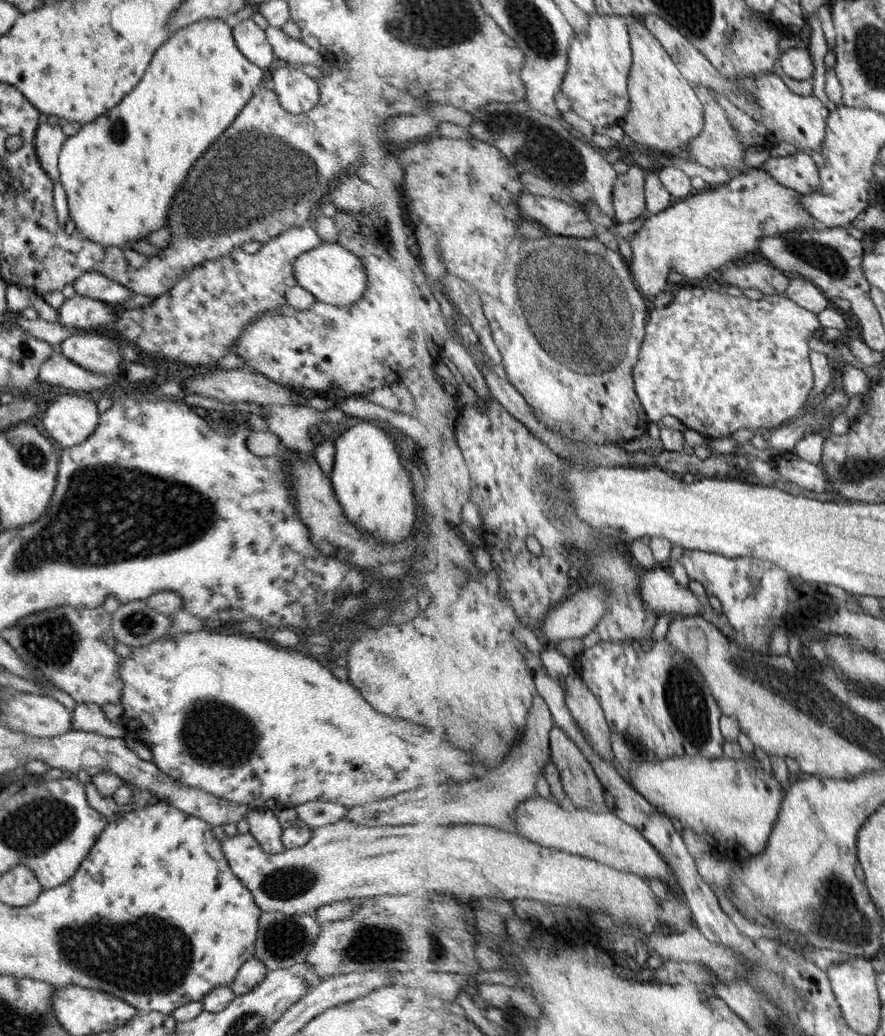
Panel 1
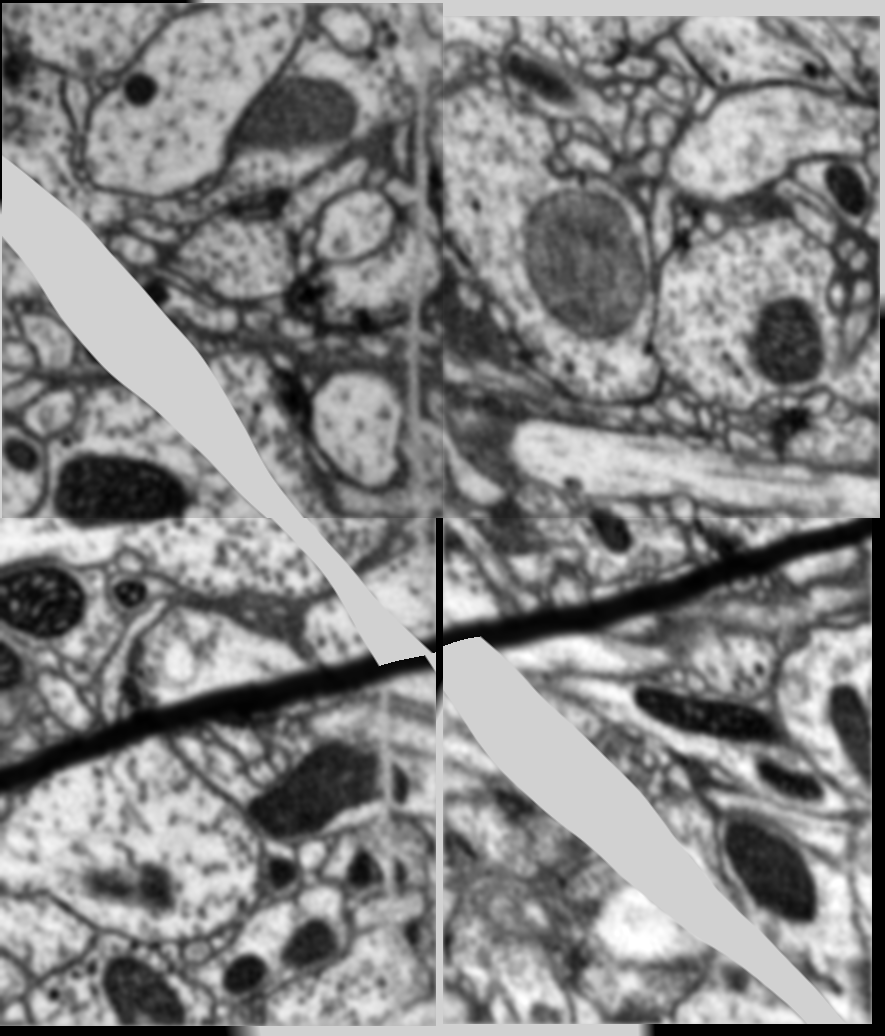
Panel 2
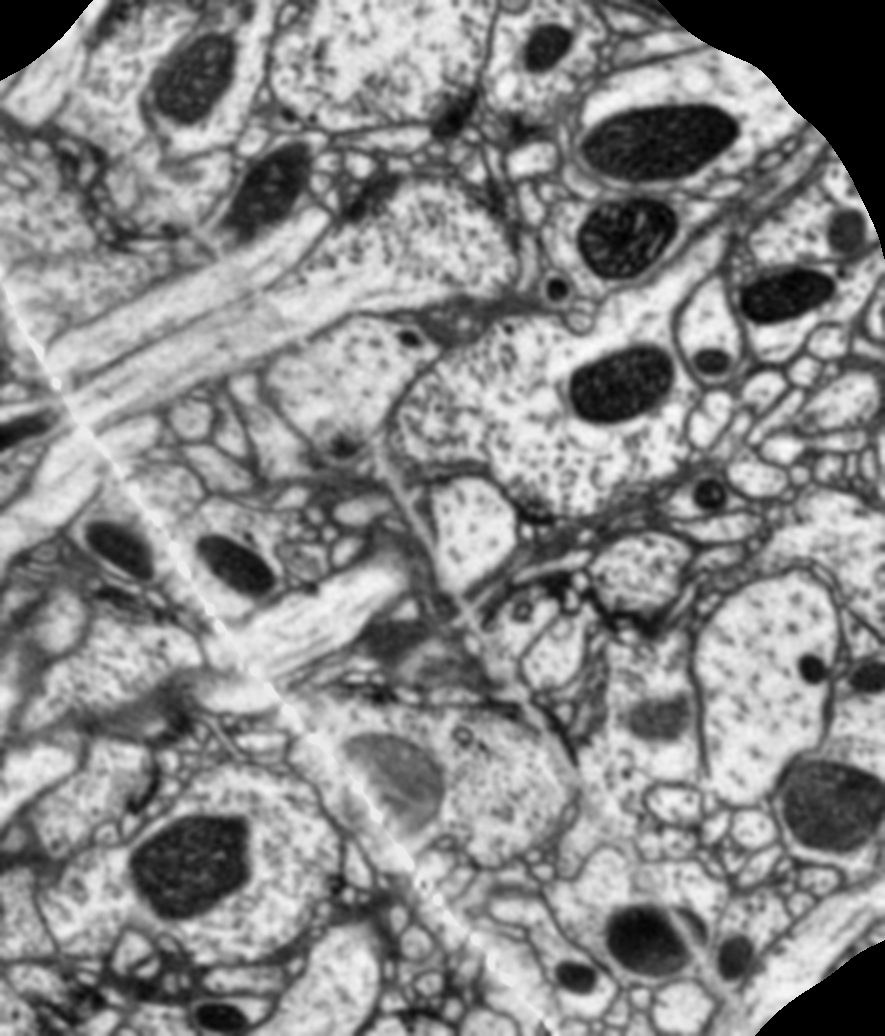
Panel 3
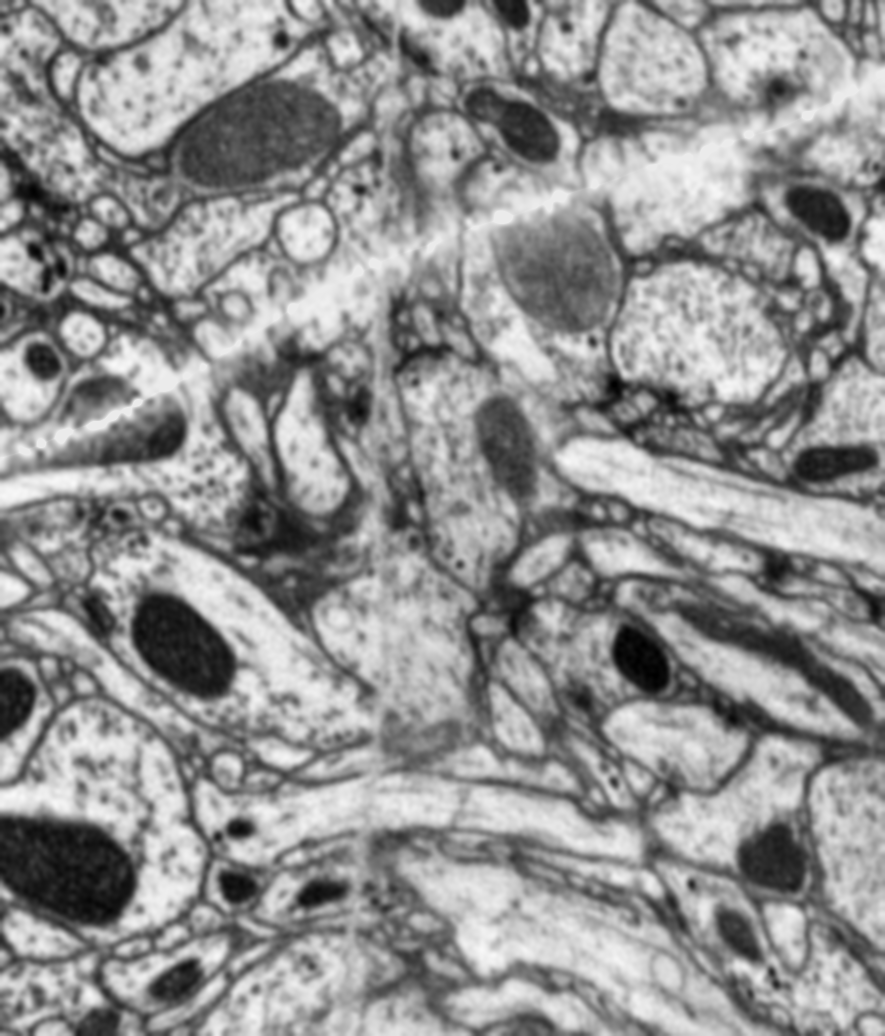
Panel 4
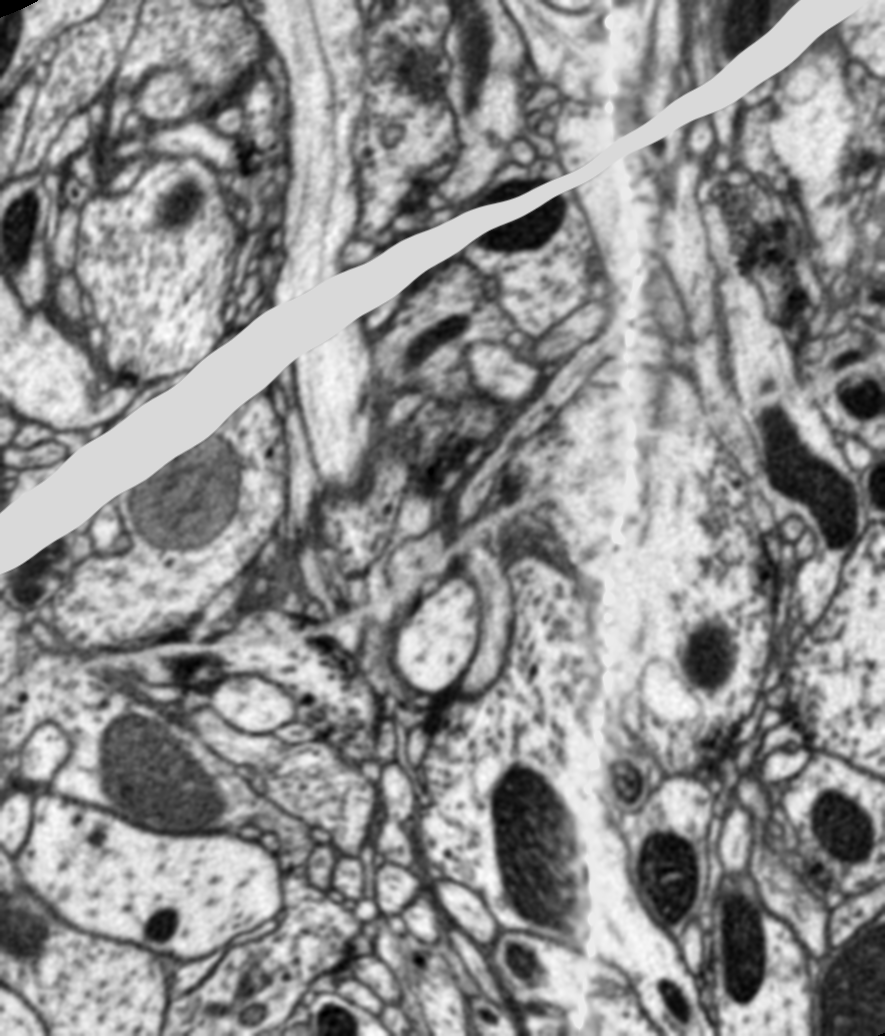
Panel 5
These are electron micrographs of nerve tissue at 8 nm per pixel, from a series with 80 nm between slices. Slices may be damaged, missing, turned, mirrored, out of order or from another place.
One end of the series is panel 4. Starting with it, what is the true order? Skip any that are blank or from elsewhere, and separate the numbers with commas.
4, 1, 5, 2, 3

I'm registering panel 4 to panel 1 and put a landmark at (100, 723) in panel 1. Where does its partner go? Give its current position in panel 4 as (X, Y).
(67, 601)

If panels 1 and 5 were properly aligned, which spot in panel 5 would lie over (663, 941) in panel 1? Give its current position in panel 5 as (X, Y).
(742, 178)

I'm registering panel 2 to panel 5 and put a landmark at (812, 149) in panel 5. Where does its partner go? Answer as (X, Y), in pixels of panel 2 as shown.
(619, 922)

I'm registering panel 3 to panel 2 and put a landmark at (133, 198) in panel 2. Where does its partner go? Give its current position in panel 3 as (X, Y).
(766, 573)

